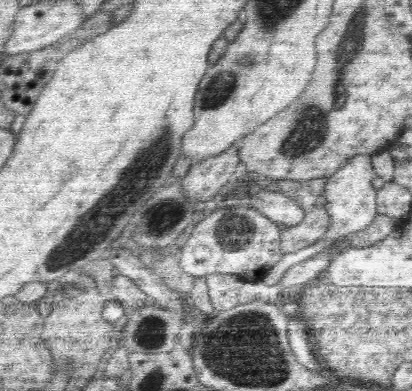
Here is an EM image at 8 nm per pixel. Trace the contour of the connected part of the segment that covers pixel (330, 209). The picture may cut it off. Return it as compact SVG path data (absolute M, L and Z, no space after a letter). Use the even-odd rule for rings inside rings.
M355 155L350 160L345 161L328 179L325 181L325 186L322 195L319 199L317 207L322 207L326 210L326 213L330 216L330 225L327 232L318 241L311 243L304 247L294 251L294 253L285 253L272 267L264 273L263 281L268 285L274 285L282 279L282 276L288 269L291 269L294 265L310 259L312 255L318 255L322 253L322 249L332 249L336 243L340 243L344 237L360 231L370 223L377 216L377 203L376 196L377 191L374 189L370 181L372 181L375 172L373 171L373 165L371 164L371 155Z

